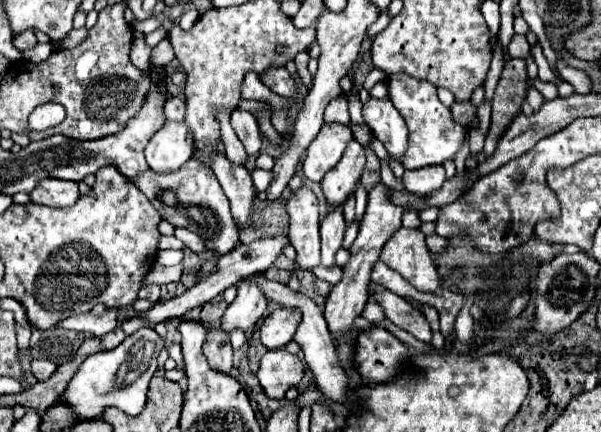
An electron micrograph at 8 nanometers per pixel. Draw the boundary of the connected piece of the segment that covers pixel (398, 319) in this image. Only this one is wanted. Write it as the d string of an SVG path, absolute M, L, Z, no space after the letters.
M382 291L382 295L374 295L374 299L384 307L386 317L394 325L412 333L416 339L420 339L424 343L432 341L432 329L424 317L424 313L410 307L410 303L406 303L404 297L394 295L392 291Z

